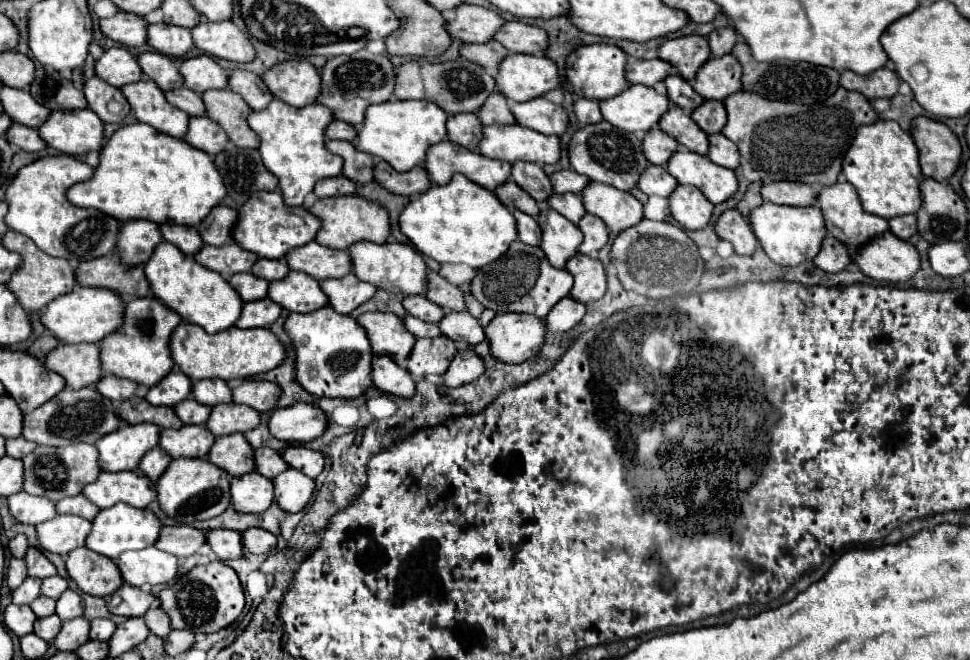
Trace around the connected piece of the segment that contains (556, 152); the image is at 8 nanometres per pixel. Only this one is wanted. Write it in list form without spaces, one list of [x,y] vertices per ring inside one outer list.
[[[485,126],[479,142],[479,154],[503,162],[535,162],[555,164],[561,156],[559,138],[545,136],[523,126]]]

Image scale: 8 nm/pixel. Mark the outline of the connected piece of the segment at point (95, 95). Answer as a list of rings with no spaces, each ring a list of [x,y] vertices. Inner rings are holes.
[[[93,76],[93,78],[89,78],[89,80],[85,82],[83,94],[85,94],[85,98],[87,98],[89,110],[93,110],[103,122],[121,122],[123,116],[131,112],[131,110],[127,108],[127,100],[123,100],[121,90],[115,88],[115,86],[109,86],[107,82],[99,80],[97,76]],[[109,100],[117,100],[117,102],[123,106],[121,114],[111,114],[111,112],[107,110],[107,102],[109,102]]]

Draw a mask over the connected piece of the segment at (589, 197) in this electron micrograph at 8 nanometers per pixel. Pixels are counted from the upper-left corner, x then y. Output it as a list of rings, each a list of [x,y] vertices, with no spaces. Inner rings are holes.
[[[589,182],[581,192],[585,212],[599,216],[611,232],[623,232],[643,220],[643,206],[629,192],[619,192],[609,184]]]

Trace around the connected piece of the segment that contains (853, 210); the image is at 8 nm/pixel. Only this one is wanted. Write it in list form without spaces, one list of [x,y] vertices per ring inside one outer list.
[[[835,182],[831,186],[821,186],[815,206],[823,212],[827,232],[851,248],[859,248],[859,246],[867,244],[867,240],[871,240],[871,236],[879,236],[879,232],[887,232],[887,220],[883,220],[875,214],[863,212],[859,198],[855,196],[855,188],[851,188],[851,184],[847,184],[847,182]]]

